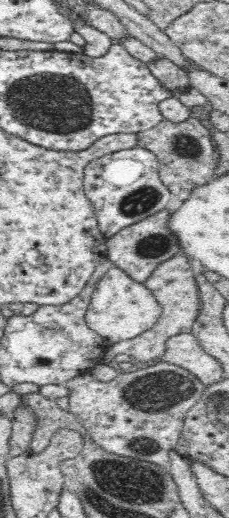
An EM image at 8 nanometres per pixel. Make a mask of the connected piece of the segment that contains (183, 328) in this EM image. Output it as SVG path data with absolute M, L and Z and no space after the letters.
M178 253L160 263L143 283L158 300L160 317L150 329L132 337L133 339L107 344L105 351L100 353L100 359L103 359L106 364L114 364L114 358L122 353L129 355L134 360L137 359L140 363L151 364L166 352L165 344L170 337L190 333L190 327L192 327L192 323L198 315L198 309L200 309L200 298L198 298L198 286L186 254Z

